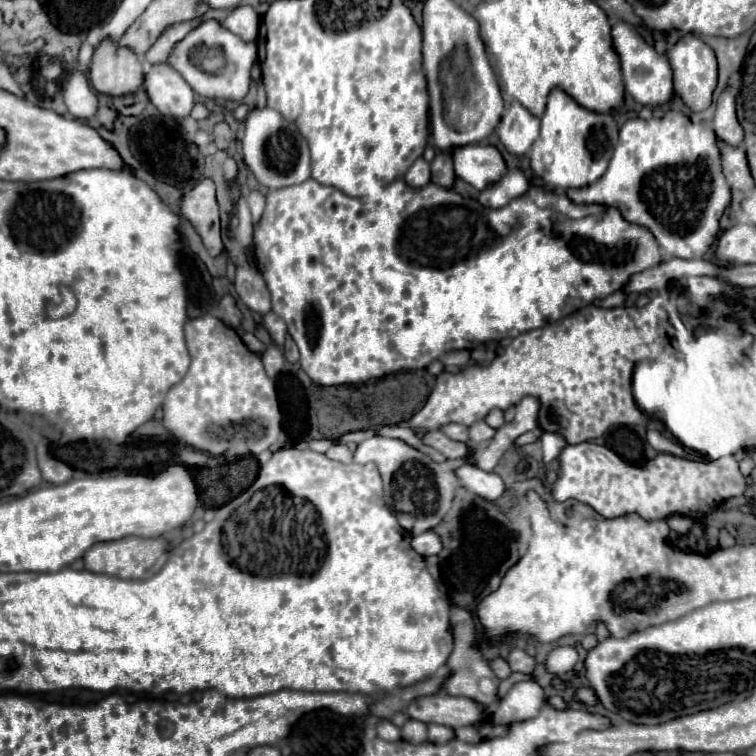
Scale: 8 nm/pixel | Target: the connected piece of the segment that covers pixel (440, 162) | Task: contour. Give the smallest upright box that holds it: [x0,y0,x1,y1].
[431,153,455,189]

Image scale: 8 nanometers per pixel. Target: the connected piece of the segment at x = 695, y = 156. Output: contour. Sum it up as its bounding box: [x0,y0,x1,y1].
[567,109,731,259]

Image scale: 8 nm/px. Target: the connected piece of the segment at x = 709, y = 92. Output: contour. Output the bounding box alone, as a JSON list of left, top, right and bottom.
[667,35,717,111]

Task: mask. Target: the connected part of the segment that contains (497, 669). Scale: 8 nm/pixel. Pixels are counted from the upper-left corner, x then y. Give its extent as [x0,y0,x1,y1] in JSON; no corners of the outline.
[491,657,511,679]

